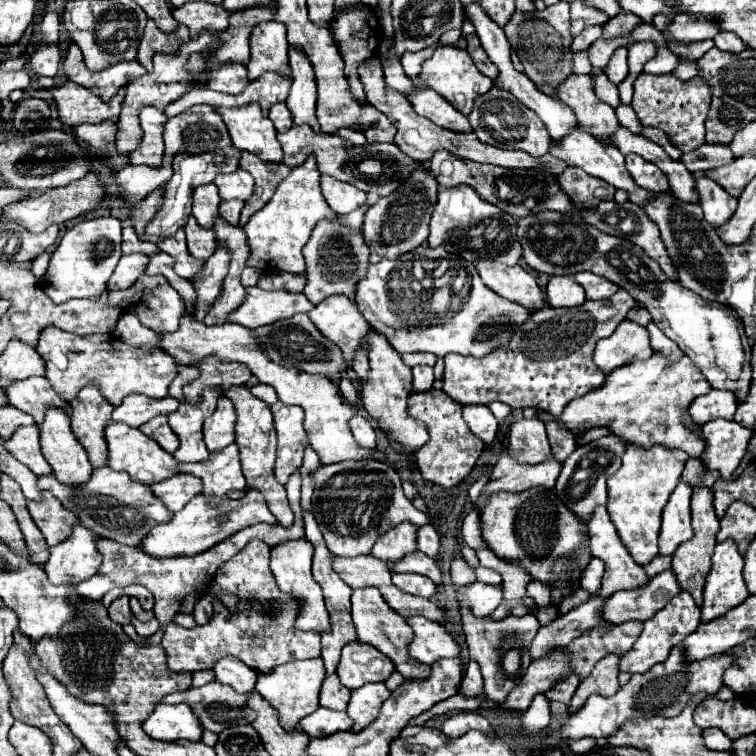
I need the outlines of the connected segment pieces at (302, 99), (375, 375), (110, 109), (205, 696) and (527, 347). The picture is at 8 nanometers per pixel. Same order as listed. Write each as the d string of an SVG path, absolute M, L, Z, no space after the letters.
M291 47L289 49L289 67L291 67L291 75L293 75L293 87L291 87L285 103L293 115L293 121L297 125L307 123L315 131L321 133L319 123L317 123L317 115L315 115L317 79L313 73L313 65L301 49Z
M369 331L369 379L361 383L361 397L367 413L377 419L377 425L387 431L395 441L399 441L407 453L413 453L421 445L429 441L427 437L427 427L421 425L421 421L409 419L407 417L407 397L411 393L411 367L407 367L399 353L393 351L389 341L383 335L377 335L375 331Z
M65 81L61 87L53 87L53 99L59 109L59 119L67 127L81 123L99 123L105 119L117 123L123 97L125 87L121 87L111 101L101 101L91 89L81 87L73 81Z
M211 681L203 687L189 687L179 693L169 693L161 699L161 703L185 703L193 709L203 729L221 733L227 727L251 723L243 711L243 701L247 701L247 697L249 695L235 693L229 685Z
M619 289L613 297L585 301L579 309L545 307L535 311L515 331L507 349L497 349L497 353L489 353L481 359L447 355L443 391L461 405L501 401L511 409L535 407L549 411L553 417L561 417L569 401L603 385L605 377L593 363L595 343L609 337L631 309L637 309L637 301L625 289Z

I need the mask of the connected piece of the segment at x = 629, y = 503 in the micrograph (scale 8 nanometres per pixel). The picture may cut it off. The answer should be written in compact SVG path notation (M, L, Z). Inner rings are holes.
M627 445L621 457L621 467L607 479L607 511L623 545L639 565L645 565L655 555L659 555L657 539L661 529L661 513L683 473L687 459L689 455L679 449L675 451L659 445L651 449L635 449L635 445Z

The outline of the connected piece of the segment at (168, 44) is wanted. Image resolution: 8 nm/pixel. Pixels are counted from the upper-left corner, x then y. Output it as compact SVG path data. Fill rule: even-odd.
M147 21L147 27L145 27L145 35L141 39L141 45L139 45L139 51L137 51L137 61L141 65L145 65L147 69L151 69L151 59L155 53L175 53L175 49L179 49L179 45L183 41L189 41L189 31L185 25L179 25L175 29L175 33L163 33L159 31L159 27L155 25L155 21Z

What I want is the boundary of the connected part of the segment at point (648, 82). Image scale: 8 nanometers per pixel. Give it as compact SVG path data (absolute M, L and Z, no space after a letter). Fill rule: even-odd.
M641 73L635 79L633 87L635 87L635 95L633 95L631 107L635 109L635 113L643 125L663 129L669 135L671 143L681 153L689 153L705 143L705 125L703 123L705 123L707 109L711 103L711 95L709 95L711 91L707 89L707 85L703 85L703 81L699 81L699 77L693 77L689 81L679 81L673 75Z

